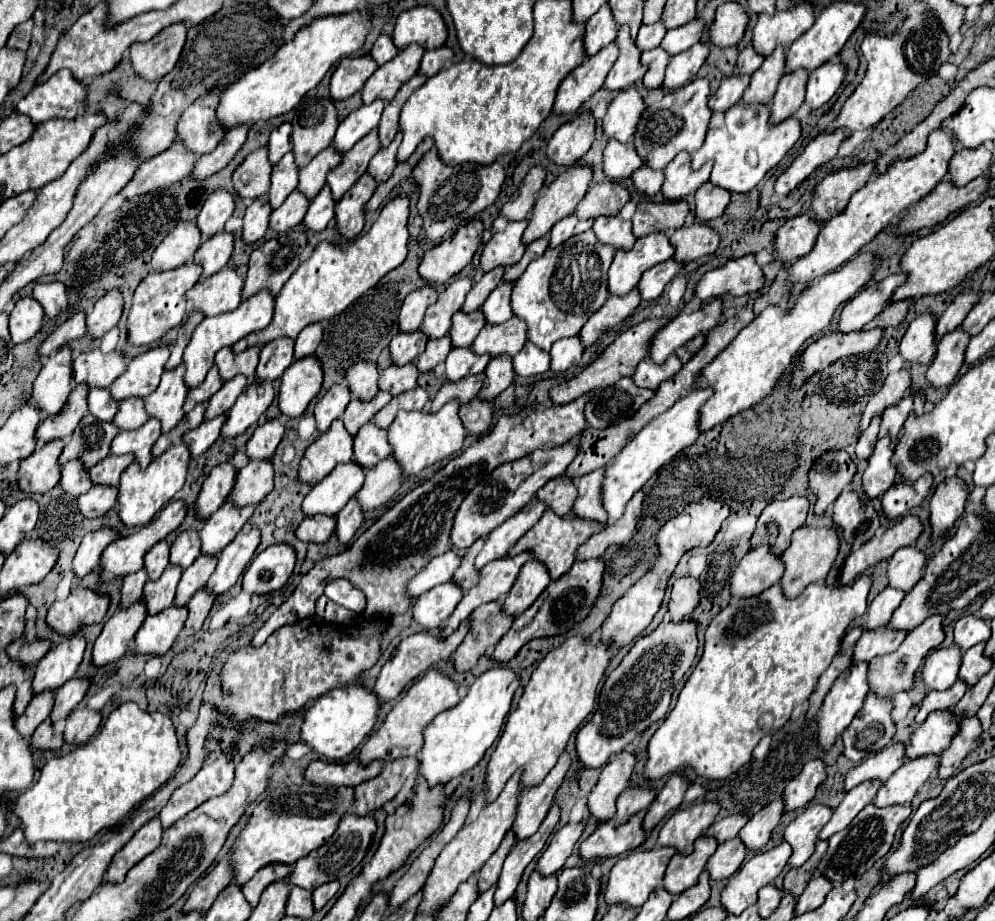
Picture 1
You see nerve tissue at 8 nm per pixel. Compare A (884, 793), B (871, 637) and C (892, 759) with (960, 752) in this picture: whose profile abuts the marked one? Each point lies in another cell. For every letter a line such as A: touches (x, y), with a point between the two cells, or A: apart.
A: touches (938, 765)
B: apart
C: apart

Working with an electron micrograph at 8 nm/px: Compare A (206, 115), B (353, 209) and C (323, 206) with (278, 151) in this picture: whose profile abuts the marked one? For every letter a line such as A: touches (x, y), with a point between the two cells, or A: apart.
A: apart
B: apart
C: apart

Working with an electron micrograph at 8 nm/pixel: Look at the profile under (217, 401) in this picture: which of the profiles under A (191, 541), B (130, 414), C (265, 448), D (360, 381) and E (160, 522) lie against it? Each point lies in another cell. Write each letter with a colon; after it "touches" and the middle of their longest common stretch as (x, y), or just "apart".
A: apart
B: apart
C: apart
D: apart
E: apart

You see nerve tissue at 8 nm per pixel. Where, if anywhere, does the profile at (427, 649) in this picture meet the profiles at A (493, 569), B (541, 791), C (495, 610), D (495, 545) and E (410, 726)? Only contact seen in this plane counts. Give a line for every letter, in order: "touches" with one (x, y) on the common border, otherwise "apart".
A: touches (455, 630)
B: apart
C: touches (464, 637)
D: apart
E: touches (417, 678)

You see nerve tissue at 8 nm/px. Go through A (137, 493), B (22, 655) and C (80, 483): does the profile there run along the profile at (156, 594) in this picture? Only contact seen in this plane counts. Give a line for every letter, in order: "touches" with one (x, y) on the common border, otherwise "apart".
A: apart
B: apart
C: apart

